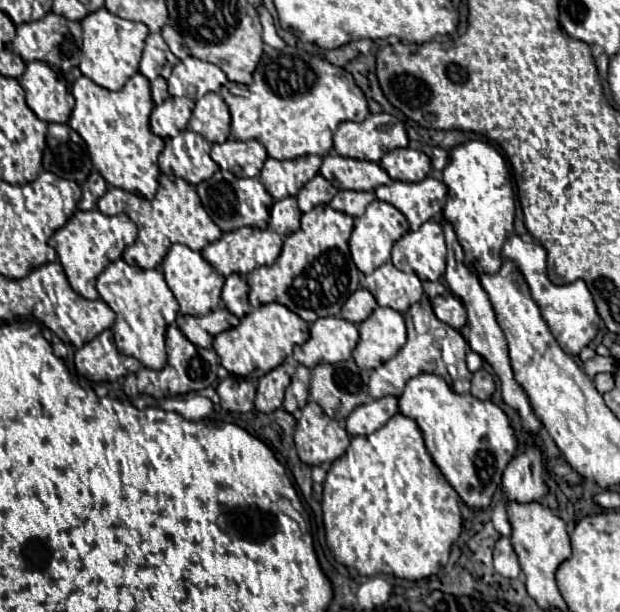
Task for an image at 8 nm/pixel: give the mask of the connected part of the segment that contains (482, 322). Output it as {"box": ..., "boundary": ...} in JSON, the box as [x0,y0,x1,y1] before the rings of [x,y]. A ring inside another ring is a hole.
{"box":[442,221,542,437],"boundary":[[[442,221],[442,227],[444,227],[444,235],[446,235],[446,245],[448,245],[448,259],[446,259],[446,281],[450,285],[450,289],[454,291],[454,295],[458,295],[462,299],[462,303],[466,305],[466,311],[468,311],[468,327],[470,327],[470,349],[480,353],[494,369],[494,373],[498,375],[500,383],[502,383],[502,399],[506,405],[510,405],[522,419],[522,425],[526,429],[528,435],[536,437],[542,423],[538,421],[538,417],[534,415],[532,407],[530,407],[530,401],[528,401],[528,395],[524,393],[524,389],[518,385],[518,381],[514,379],[514,371],[512,371],[512,365],[510,365],[510,357],[508,357],[508,343],[506,343],[506,337],[494,317],[494,309],[492,309],[492,303],[488,301],[488,293],[482,289],[480,285],[480,279],[464,265],[464,253],[462,253],[462,247],[454,235],[454,229],[450,223]]]}

